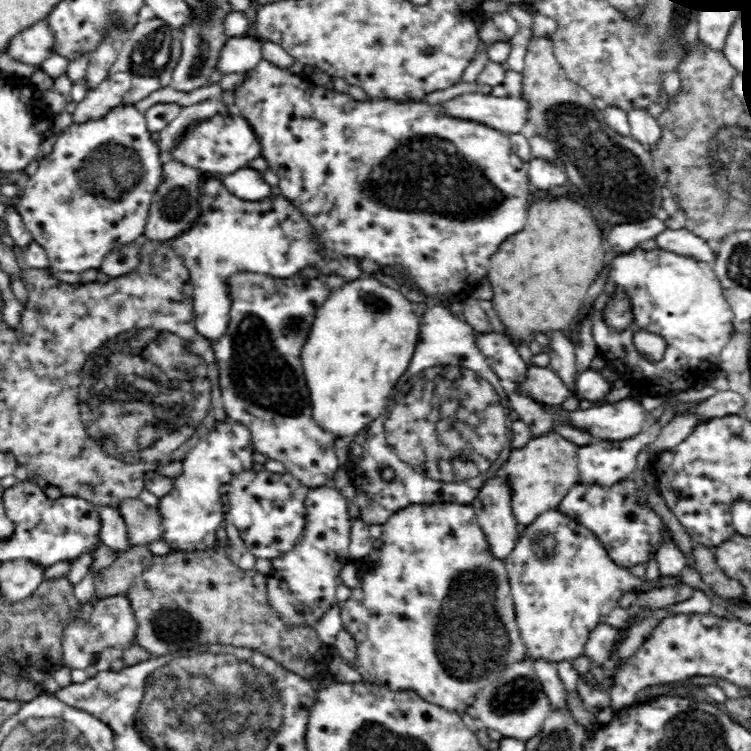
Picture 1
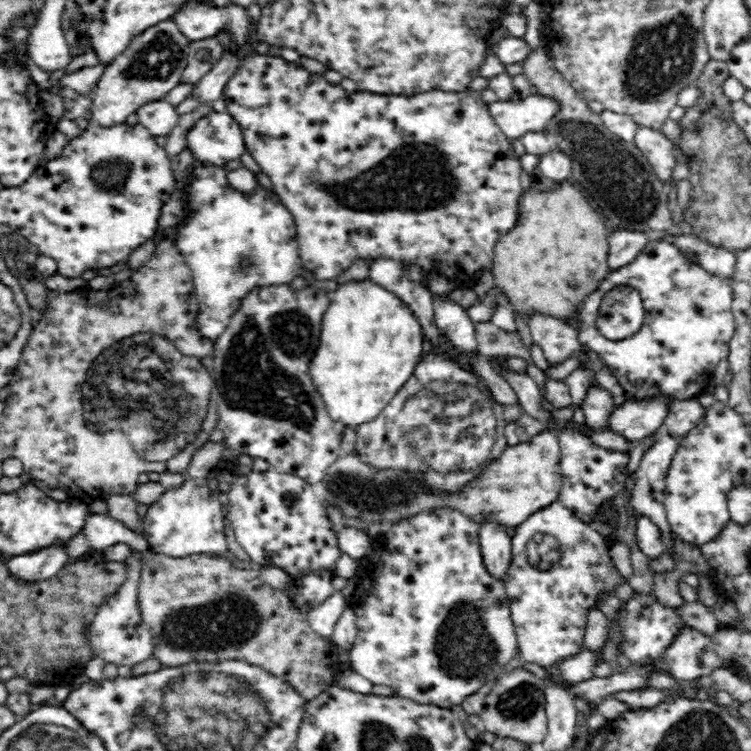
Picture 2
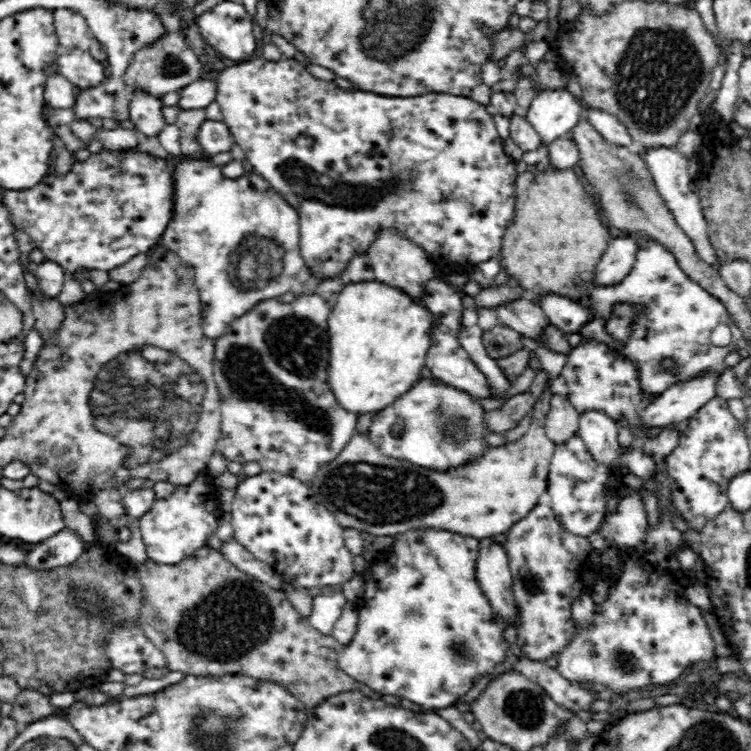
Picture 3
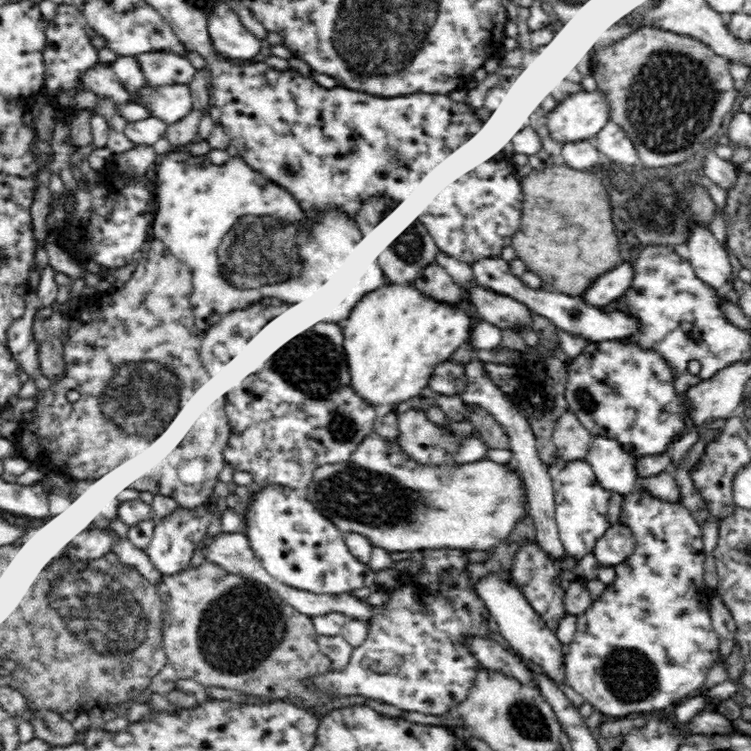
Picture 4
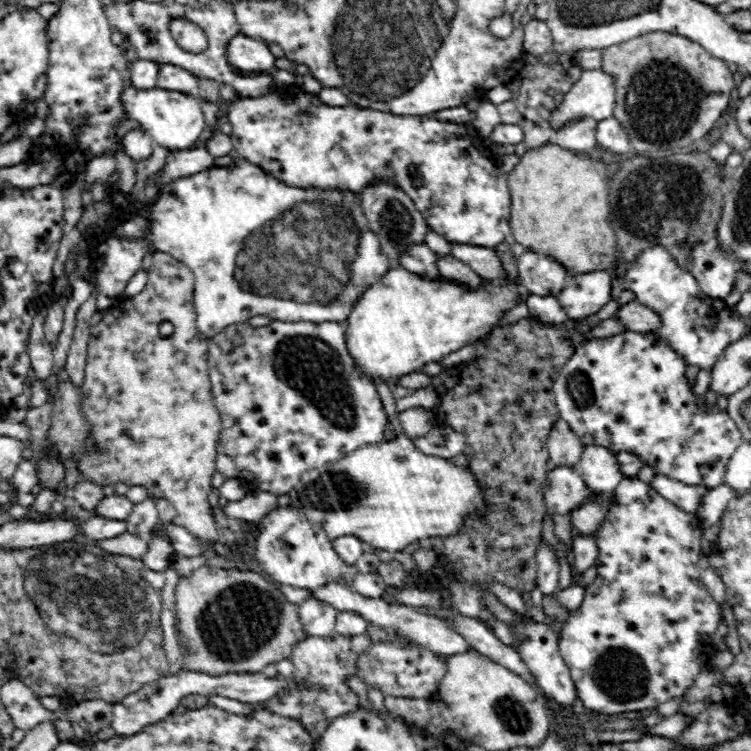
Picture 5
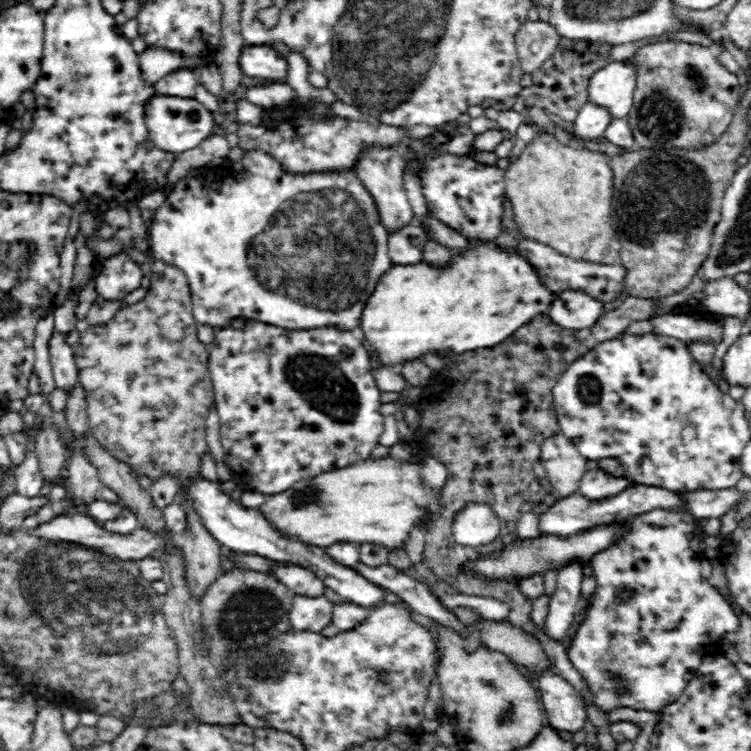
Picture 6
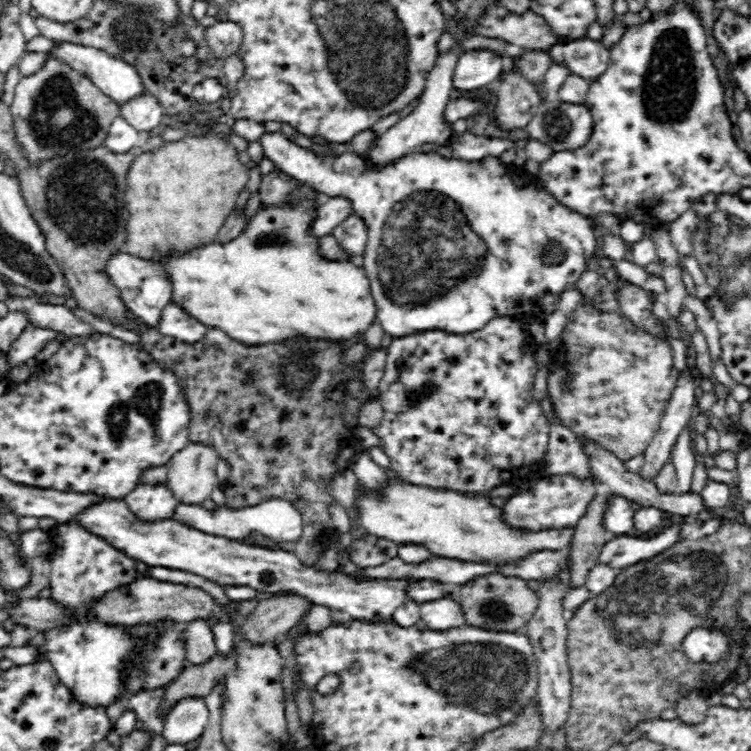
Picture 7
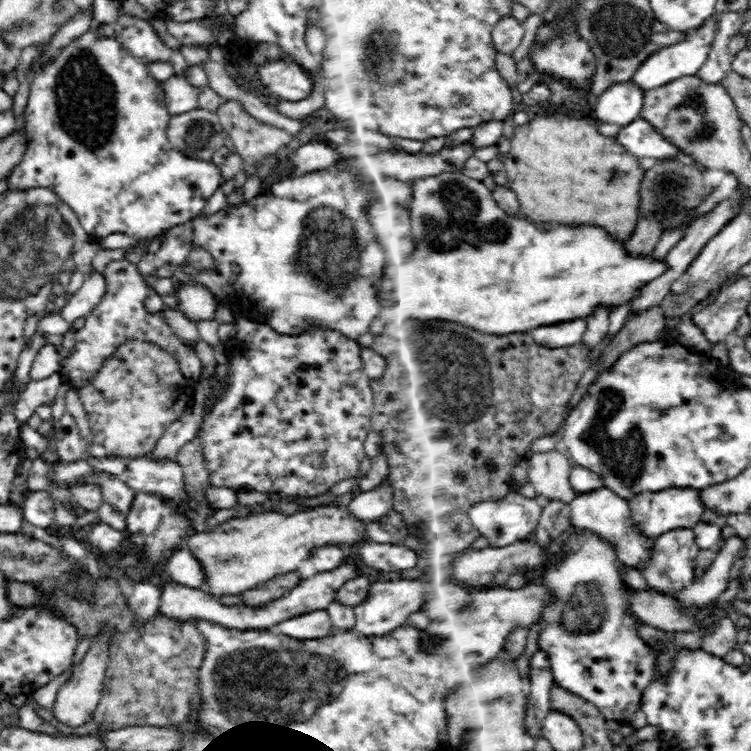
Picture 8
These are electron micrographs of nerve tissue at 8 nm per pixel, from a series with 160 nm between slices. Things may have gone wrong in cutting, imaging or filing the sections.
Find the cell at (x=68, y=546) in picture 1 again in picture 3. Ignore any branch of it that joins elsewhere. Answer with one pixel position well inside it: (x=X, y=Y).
(x=29, y=515)

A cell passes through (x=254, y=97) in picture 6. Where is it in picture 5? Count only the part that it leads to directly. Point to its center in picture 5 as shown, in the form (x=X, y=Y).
(x=147, y=25)

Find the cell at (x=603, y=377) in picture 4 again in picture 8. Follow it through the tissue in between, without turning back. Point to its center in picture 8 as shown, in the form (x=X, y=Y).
(x=658, y=421)

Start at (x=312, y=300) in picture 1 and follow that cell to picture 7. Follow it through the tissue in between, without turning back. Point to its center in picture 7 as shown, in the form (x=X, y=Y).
(x=460, y=413)

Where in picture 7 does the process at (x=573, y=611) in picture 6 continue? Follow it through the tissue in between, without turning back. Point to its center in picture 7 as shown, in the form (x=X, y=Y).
(x=199, y=644)

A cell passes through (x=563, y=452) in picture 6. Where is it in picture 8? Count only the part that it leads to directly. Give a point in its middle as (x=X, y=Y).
(x=549, y=473)

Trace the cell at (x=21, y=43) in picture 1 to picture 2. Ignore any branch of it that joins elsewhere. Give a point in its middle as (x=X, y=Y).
(x=47, y=48)

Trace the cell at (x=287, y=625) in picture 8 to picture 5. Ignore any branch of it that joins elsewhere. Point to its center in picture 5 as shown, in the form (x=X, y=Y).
(x=319, y=618)

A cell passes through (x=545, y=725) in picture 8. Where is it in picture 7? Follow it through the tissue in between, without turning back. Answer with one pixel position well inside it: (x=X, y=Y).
(x=184, y=722)

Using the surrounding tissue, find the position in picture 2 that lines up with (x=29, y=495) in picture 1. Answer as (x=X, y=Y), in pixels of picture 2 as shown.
(x=29, y=495)

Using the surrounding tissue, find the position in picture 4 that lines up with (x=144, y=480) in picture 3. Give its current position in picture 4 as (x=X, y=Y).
(x=150, y=486)

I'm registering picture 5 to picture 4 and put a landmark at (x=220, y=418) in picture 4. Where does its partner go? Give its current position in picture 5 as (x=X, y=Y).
(x=215, y=413)

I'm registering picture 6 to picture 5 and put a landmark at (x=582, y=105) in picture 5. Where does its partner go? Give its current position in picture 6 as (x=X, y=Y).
(x=582, y=105)

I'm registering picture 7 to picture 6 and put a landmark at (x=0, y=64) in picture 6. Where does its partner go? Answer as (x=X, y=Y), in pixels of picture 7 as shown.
(x=750, y=64)

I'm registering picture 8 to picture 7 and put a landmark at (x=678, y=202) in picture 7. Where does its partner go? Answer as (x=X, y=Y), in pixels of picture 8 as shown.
(x=73, y=206)

